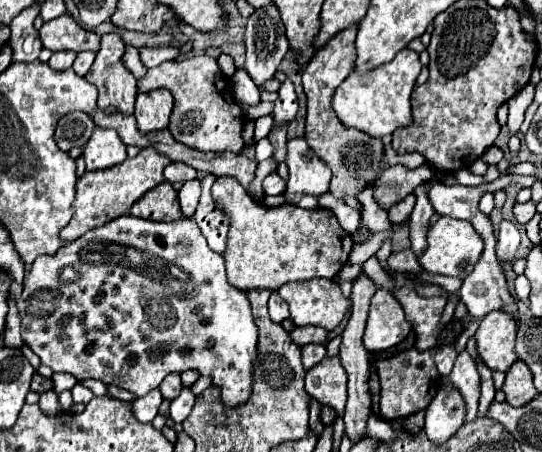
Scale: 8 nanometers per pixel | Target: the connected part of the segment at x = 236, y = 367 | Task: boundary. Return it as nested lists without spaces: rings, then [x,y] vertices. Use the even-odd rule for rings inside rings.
[[[123,215],[123,219],[115,219],[115,223],[105,223],[83,237],[65,243],[59,249],[59,255],[41,255],[31,265],[31,271],[25,279],[21,301],[17,301],[17,309],[21,313],[21,339],[31,347],[31,351],[41,359],[43,365],[51,367],[55,373],[71,373],[73,377],[81,379],[99,379],[105,385],[117,385],[123,389],[133,391],[137,397],[147,395],[149,391],[157,389],[165,375],[169,373],[183,373],[187,369],[195,369],[203,377],[211,377],[211,383],[221,389],[221,403],[227,407],[239,407],[249,401],[253,391],[253,373],[255,373],[255,359],[257,351],[257,325],[251,315],[251,305],[243,291],[231,287],[225,277],[223,257],[209,249],[207,241],[203,239],[199,227],[195,227],[193,217],[179,219],[175,223],[155,223],[143,221],[133,215]]]

